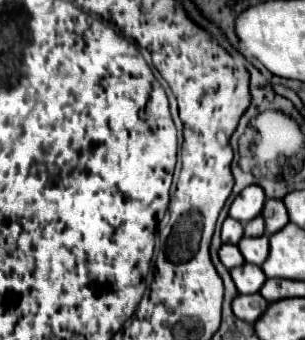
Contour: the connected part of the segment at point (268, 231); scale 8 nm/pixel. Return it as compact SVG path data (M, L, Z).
M267 200L261 216L265 220L265 236L271 236L271 234L279 232L289 222L283 200Z

